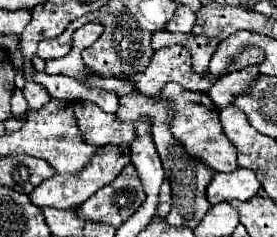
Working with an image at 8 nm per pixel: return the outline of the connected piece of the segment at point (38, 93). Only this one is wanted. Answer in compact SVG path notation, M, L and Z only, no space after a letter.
M28 68L28 72L26 72L26 78L28 78L28 80L26 80L24 96L26 96L26 100L28 100L28 106L30 106L32 110L40 110L40 108L50 100L50 94L46 92L44 86L32 82L32 70L30 70L30 68Z

